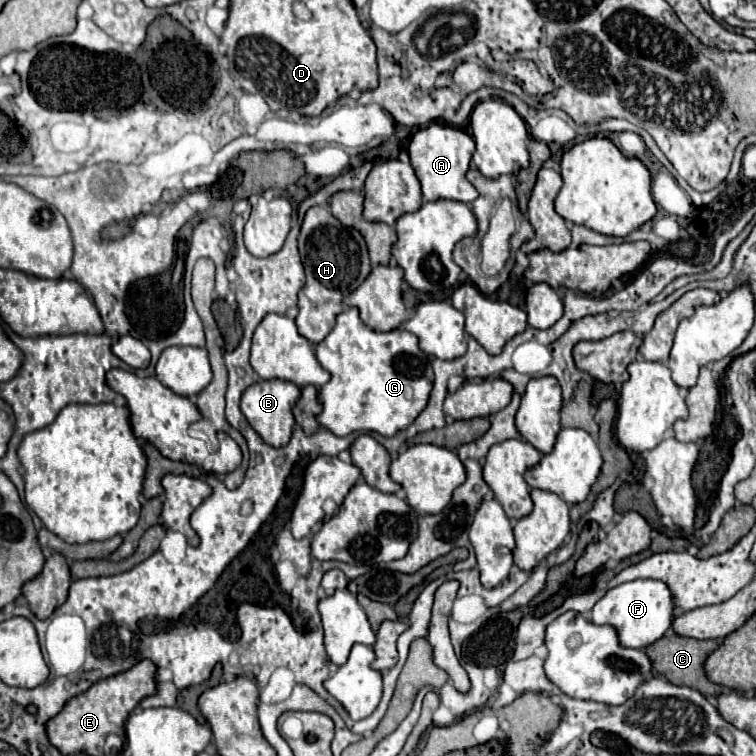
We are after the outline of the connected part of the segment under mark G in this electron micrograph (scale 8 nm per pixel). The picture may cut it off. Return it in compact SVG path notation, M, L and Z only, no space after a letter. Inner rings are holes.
M346 307L332 327L332 331L314 345L314 353L318 363L332 375L328 383L324 383L318 391L318 401L322 403L322 411L318 413L318 423L332 431L334 435L350 435L354 431L376 431L384 437L392 437L398 431L406 429L426 407L430 391L432 391L432 369L428 357L418 347L418 337L402 327L382 333L370 329L358 315L356 307Z

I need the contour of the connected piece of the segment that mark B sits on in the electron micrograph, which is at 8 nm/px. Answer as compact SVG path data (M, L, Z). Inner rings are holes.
M270 379L270 381L256 381L254 385L250 385L240 399L240 411L244 413L244 417L248 419L248 423L252 425L252 429L272 447L284 447L290 441L292 435L292 427L294 427L294 415L292 415L292 407L294 401L298 399L300 387L290 383L290 381L282 381L282 379Z

